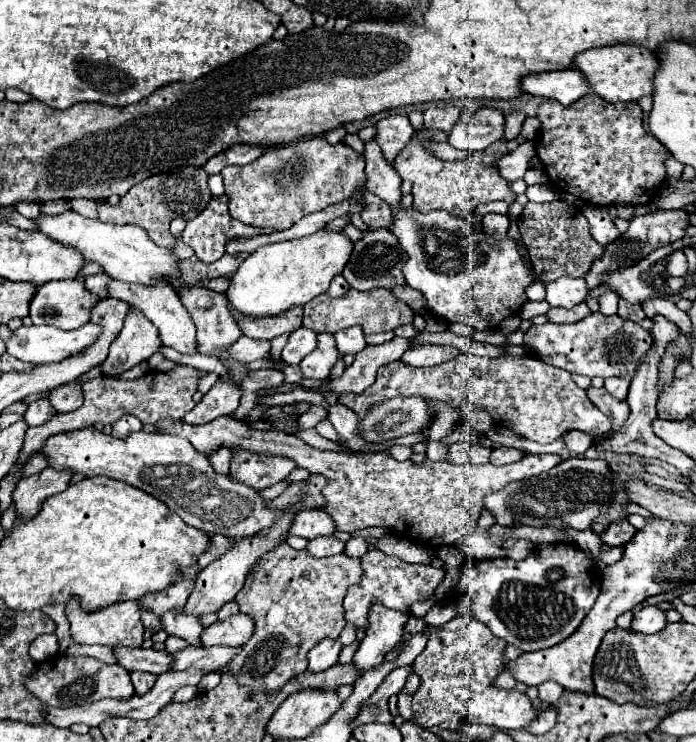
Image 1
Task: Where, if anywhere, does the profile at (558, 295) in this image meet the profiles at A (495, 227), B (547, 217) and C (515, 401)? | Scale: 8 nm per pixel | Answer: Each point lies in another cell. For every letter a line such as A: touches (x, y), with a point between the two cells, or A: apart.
A: apart
B: touches (564, 276)
C: apart

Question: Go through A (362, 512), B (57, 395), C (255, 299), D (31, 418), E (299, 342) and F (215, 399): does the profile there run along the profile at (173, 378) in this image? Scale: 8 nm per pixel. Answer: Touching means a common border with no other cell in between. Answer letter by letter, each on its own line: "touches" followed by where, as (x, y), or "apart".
A: touches (169, 418)
B: touches (79, 406)
C: apart
D: touches (44, 423)
E: apart
F: touches (188, 411)

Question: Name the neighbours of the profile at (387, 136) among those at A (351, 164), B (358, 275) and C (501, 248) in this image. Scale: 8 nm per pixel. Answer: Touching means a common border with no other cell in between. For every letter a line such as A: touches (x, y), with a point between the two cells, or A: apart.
A: apart
B: apart
C: touches (382, 153)

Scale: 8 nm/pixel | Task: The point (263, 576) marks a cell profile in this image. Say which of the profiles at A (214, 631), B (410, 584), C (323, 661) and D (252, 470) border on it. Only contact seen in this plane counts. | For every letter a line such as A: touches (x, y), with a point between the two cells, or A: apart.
A: touches (253, 626)
B: touches (349, 589)
C: touches (314, 646)
D: apart

